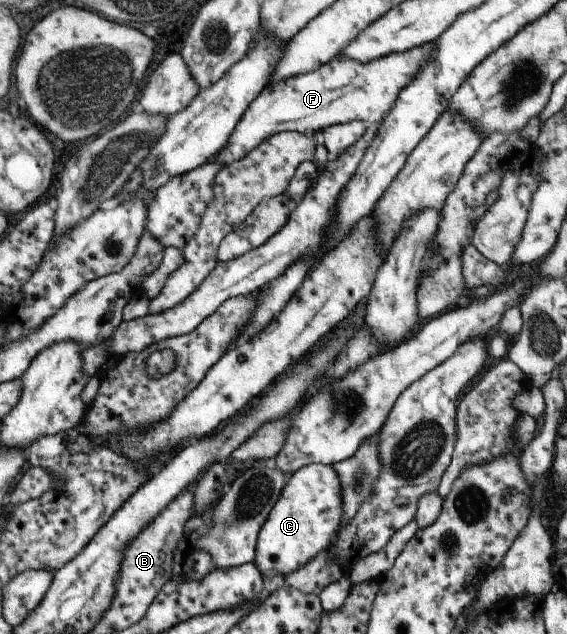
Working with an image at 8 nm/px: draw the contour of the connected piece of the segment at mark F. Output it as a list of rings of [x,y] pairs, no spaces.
[[[429,41],[364,63],[337,55],[308,73],[293,75],[271,86],[265,85],[249,106],[246,106],[228,141],[211,161],[217,161],[221,166],[228,165],[244,157],[268,136],[281,131],[309,137],[337,123],[380,123],[391,110],[398,92],[414,78],[414,74],[426,60],[426,55],[432,52],[433,46],[434,42]]]

